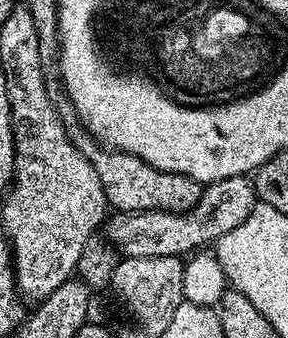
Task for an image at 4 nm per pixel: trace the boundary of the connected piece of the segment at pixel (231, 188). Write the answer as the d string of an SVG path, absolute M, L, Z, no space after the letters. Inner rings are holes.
M248 175L232 176L206 184L201 189L199 202L186 212L164 212L147 210L146 212L118 212L104 221L103 235L122 257L159 258L160 256L188 257L196 253L200 244L212 245L218 237L235 230L247 214L251 214L253 205L258 203L253 191L253 181Z

